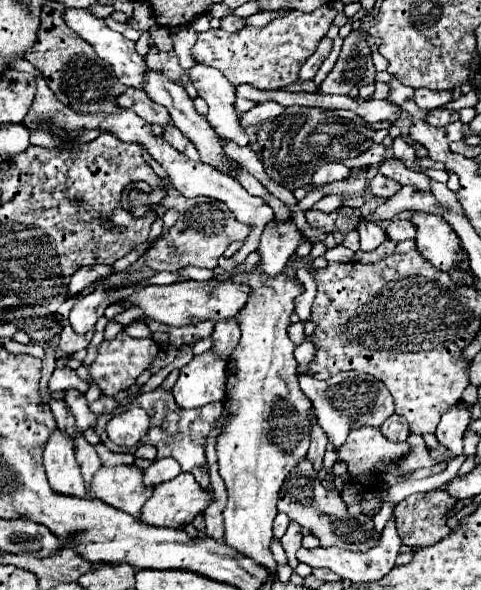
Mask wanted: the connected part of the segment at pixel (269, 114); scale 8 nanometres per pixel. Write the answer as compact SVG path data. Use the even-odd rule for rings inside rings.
M267 101L267 103L261 103L259 107L247 111L247 113L241 117L241 125L243 125L243 129L245 129L247 125L255 125L255 123L259 123L259 121L267 121L267 119L279 117L283 111L285 111L285 107L281 107L279 103Z

